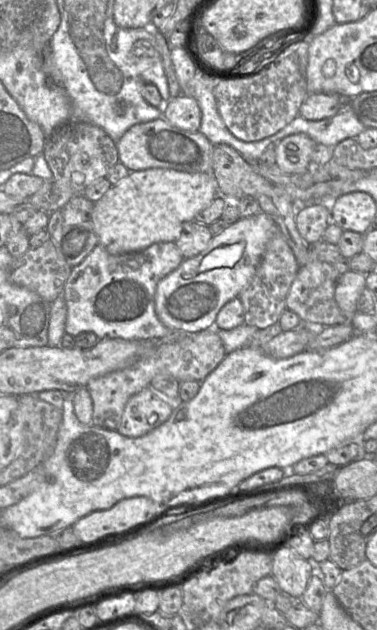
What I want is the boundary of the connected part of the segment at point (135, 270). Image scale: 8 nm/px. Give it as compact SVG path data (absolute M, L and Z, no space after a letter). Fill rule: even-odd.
M173 242L152 244L139 252L111 255L98 244L77 266L73 267L63 289L67 306L65 332L73 337L91 331L99 339L119 338L124 340L161 339L173 332L158 318L155 311L155 294L158 282L176 270L184 257Z

